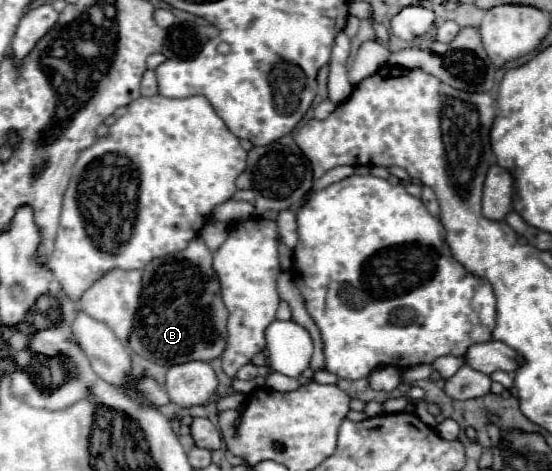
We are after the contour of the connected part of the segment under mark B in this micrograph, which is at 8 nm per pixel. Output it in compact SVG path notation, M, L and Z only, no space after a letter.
M198 237L198 239L192 239L184 251L162 259L154 259L144 267L140 307L136 311L128 347L136 355L164 367L188 363L194 359L212 361L222 357L226 349L226 321L228 321L228 311L220 297L220 283L212 271L212 251Z

